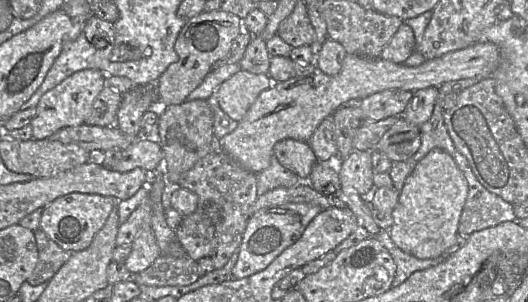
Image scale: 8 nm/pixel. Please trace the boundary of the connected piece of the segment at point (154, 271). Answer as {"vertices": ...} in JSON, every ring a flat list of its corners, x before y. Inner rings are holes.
{"vertices":[[160,255,147,269,131,275,138,285,146,286,187,286,199,277,198,262,188,255,181,258]]}

